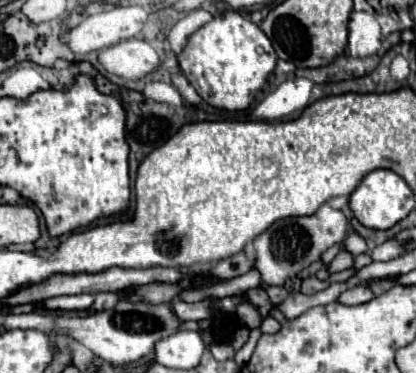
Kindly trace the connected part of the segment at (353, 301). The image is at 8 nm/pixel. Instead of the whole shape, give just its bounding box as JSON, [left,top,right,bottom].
[338,285,374,305]

